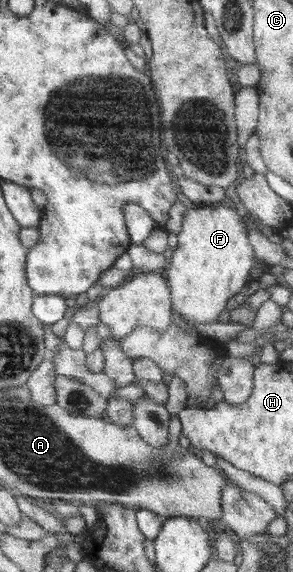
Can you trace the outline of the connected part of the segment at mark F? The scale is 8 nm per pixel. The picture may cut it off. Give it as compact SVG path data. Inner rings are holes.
M209 204L204 208L189 208L182 219L177 236L177 246L173 250L169 263L165 266L166 283L170 290L171 310L181 316L189 325L215 322L225 310L227 301L247 284L248 274L254 266L254 253L247 242L245 228L249 224L233 210L219 204Z

